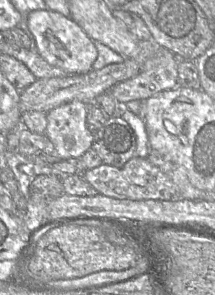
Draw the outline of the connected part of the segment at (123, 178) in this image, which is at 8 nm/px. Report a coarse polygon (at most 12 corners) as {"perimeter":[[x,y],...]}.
{"perimeter":[[147,158],[105,163],[82,177],[99,194],[176,201],[171,178]]}

